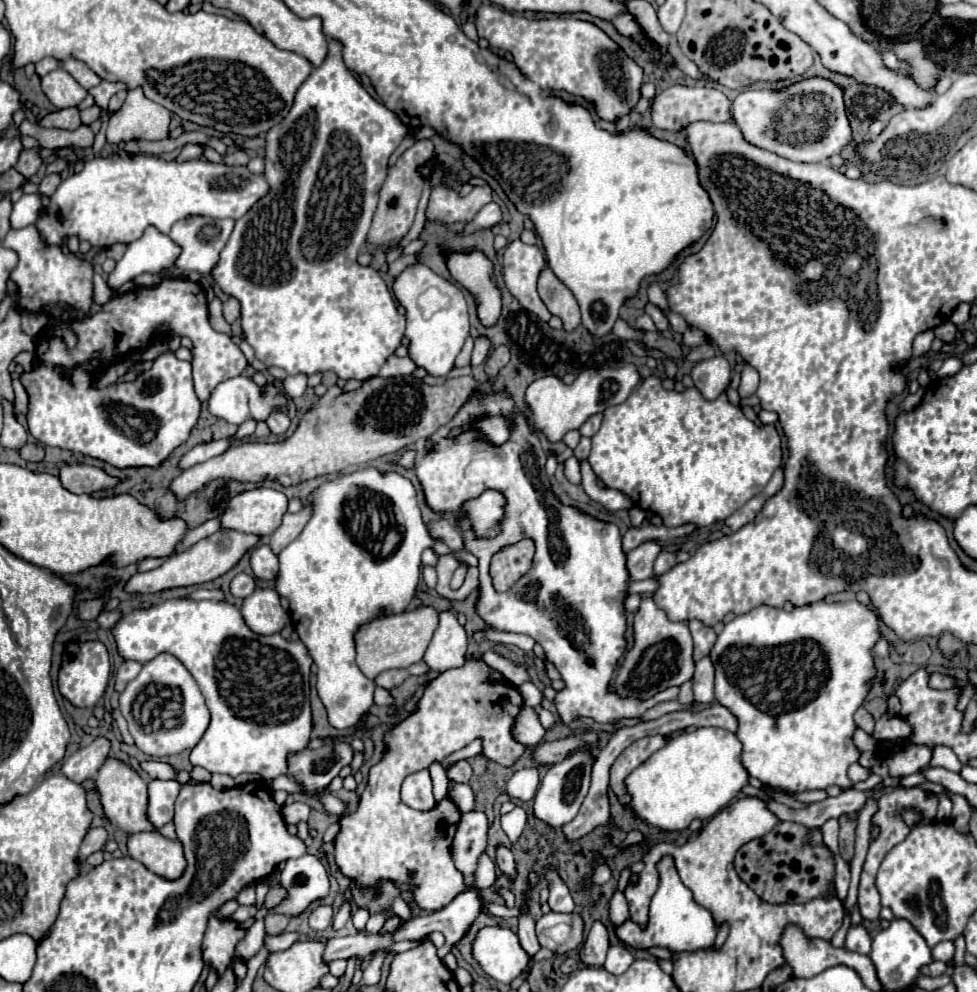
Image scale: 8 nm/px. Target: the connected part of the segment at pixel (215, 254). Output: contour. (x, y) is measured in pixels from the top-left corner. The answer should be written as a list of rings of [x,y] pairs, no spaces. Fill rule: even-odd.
[[[203,216],[179,220],[169,232],[169,236],[183,248],[177,266],[187,272],[209,276],[219,260],[221,248],[229,240],[233,224],[233,220],[209,220]]]

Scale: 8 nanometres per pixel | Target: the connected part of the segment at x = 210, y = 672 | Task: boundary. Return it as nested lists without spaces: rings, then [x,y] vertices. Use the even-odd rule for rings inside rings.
[[[173,598],[173,600],[163,600],[159,604],[151,604],[149,608],[133,608],[131,612],[125,612],[115,626],[111,628],[115,644],[117,644],[117,652],[123,660],[137,660],[137,662],[149,662],[153,660],[157,654],[161,652],[169,652],[173,654],[177,660],[183,662],[183,666],[191,672],[191,676],[195,678],[195,682],[199,684],[199,690],[207,702],[207,708],[211,712],[211,724],[205,732],[205,736],[201,738],[201,742],[193,748],[191,752],[191,764],[193,766],[203,766],[209,772],[219,772],[219,774],[229,774],[229,776],[239,776],[243,772],[257,772],[263,778],[277,778],[279,774],[285,774],[285,756],[289,752],[299,752],[301,748],[307,746],[309,742],[309,734],[311,734],[311,706],[309,706],[309,668],[313,664],[307,646],[301,640],[285,640],[281,634],[273,634],[273,636],[259,636],[255,632],[251,632],[241,616],[241,612],[229,604],[229,602],[215,602],[215,600],[191,600],[191,598]],[[219,650],[221,650],[221,690],[219,690]]]

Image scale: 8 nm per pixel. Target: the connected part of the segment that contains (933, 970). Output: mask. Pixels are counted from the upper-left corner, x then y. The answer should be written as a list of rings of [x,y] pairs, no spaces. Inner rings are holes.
[[[933,961],[929,966],[923,966],[921,973],[926,976],[940,976],[944,974],[948,966],[946,963],[941,961]]]

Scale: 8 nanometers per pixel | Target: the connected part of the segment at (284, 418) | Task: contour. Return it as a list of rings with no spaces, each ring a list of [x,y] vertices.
[[[273,410],[265,422],[273,434],[285,434],[289,428],[289,416],[281,410]]]

